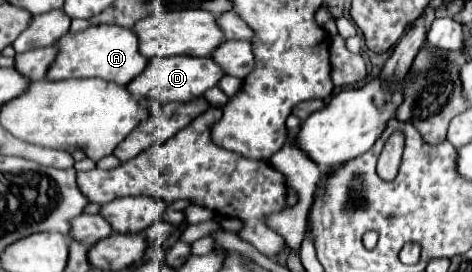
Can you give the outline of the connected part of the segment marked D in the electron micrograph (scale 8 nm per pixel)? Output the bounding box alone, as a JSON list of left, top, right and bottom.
[126,57,226,103]

